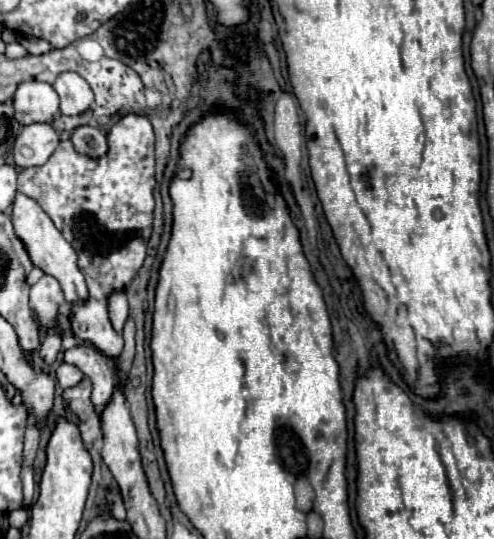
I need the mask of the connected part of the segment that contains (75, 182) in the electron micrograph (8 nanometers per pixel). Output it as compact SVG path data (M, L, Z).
M125 115L107 133L109 151L103 157L89 157L75 151L73 143L61 141L49 161L41 167L27 167L17 175L17 189L33 197L45 213L53 219L55 227L77 251L77 265L85 275L89 297L81 303L73 303L71 329L73 333L95 345L101 353L115 359L123 349L123 337L117 335L109 321L109 295L129 287L147 255L147 241L153 229L153 189L155 189L155 153L153 153L153 127L147 117Z

